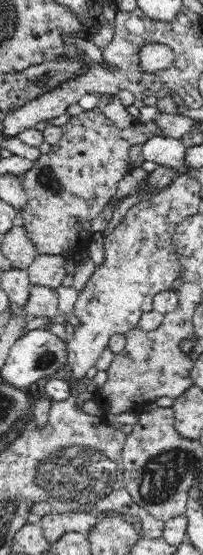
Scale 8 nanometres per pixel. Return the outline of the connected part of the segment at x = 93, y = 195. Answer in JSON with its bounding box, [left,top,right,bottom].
[17,106,165,258]

